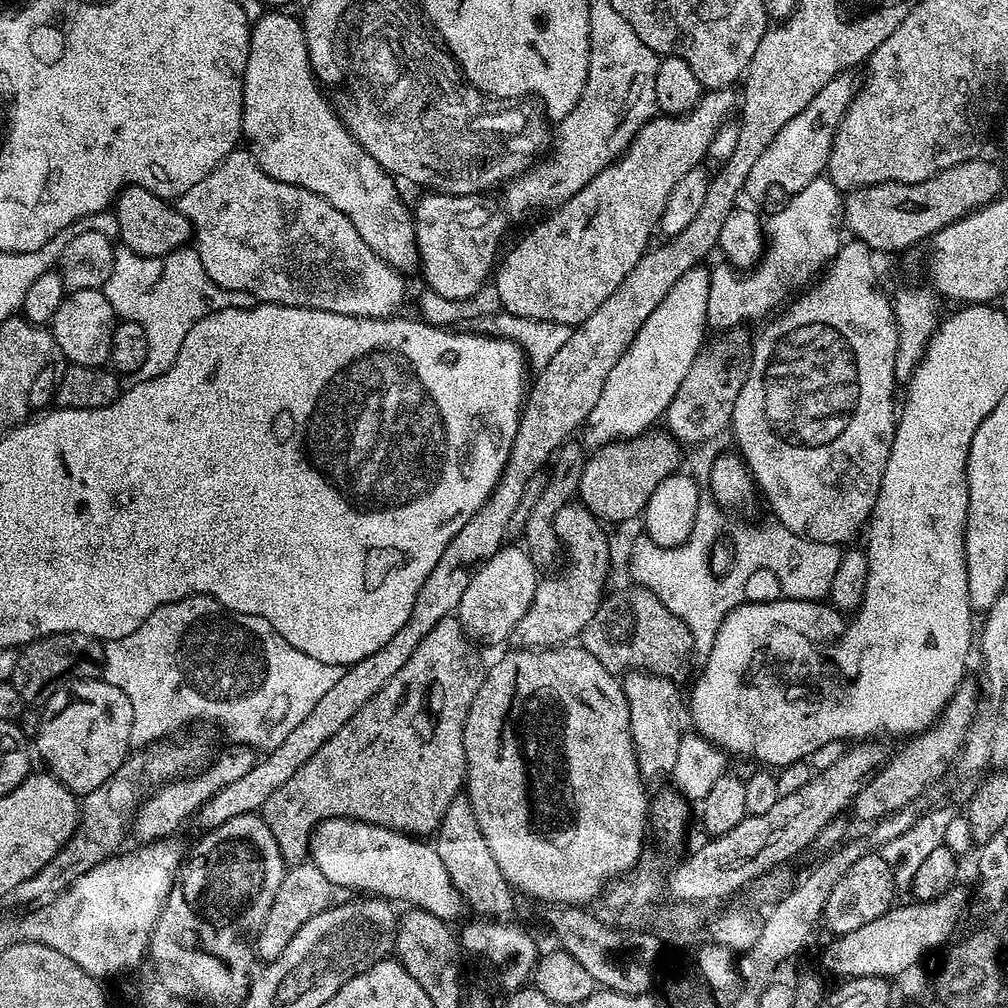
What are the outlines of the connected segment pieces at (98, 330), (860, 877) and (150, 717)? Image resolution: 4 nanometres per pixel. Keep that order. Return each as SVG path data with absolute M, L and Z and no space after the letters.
M98 288L90 290L69 291L64 297L62 306L54 314L50 323L50 331L54 342L58 342L58 350L62 350L68 364L78 366L105 367L112 355L112 339L118 323L116 311Z
M866 854L858 858L838 878L838 886L830 890L830 894L824 903L824 914L822 917L823 927L828 927L832 934L841 936L850 934L850 930L858 930L858 926L866 926L866 922L874 922L874 918L882 918L889 908L893 907L892 900L898 895L898 889L892 877L892 868L886 866L886 862L879 854Z
M188 596L173 604L163 604L134 634L107 641L102 648L103 656L103 680L118 686L130 698L130 710L134 712L130 730L133 745L154 744L179 733L179 728L195 720L209 720L228 731L233 745L264 754L280 745L282 738L310 714L312 707L342 678L345 669L343 664L318 662L318 658L302 654L264 616L231 612L210 596Z

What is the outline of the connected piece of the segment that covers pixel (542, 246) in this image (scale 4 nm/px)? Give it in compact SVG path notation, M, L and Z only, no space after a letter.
M732 88L708 90L701 95L699 104L688 115L665 116L660 114L649 120L647 124L644 124L639 134L632 139L632 144L619 160L603 168L590 182L586 182L586 186L582 186L582 190L578 190L578 194L571 196L565 204L561 204L559 208L549 211L545 215L548 217L541 224L536 224L529 230L528 237L525 240L518 241L508 253L505 251L494 274L494 283L498 290L501 309L509 317L517 320L550 320L556 326L575 326L590 318L594 314L594 310L598 310L598 306L602 306L602 302L606 302L606 298L610 298L610 294L614 294L614 290L618 290L618 286L622 286L622 278L626 278L626 274L630 274L630 270L634 270L634 266L638 266L638 258L642 258L644 253L648 251L650 247L648 239L651 238L652 232L654 236L654 233L657 231L662 218L662 210L666 210L666 202L668 201L670 190L674 190L674 186L687 172L701 167L705 163L704 160L708 156L708 147L714 142L714 134L720 128L725 127L727 120L724 119L731 112L733 115L737 111L738 96L737 93L736 96L734 93L735 91Z

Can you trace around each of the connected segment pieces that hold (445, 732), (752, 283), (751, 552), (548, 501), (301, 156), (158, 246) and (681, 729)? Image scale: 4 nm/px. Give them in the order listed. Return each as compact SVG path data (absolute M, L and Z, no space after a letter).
M455 615L442 618L442 622L418 642L418 650L410 654L410 662L406 662L406 666L402 666L402 670L398 670L398 674L394 674L394 678L390 678L330 742L323 744L286 786L278 786L278 790L270 794L262 815L285 861L303 861L309 855L309 840L316 824L335 816L377 824L417 838L431 837L439 829L446 806L461 795L466 784L466 714L470 714L470 702L474 702L474 694L478 694L486 675L485 665L480 665L480 656L472 646L473 641Z
M821 178L810 182L810 186L789 200L792 201L785 208L766 220L766 247L755 268L743 274L731 266L711 269L707 323L713 329L731 330L747 325L747 320L763 321L771 317L791 292L799 293L812 280L811 276L827 269L838 254L844 214L841 189L835 188L831 180Z
M701 499L694 518L694 526L688 540L673 548L658 545L649 538L641 538L632 544L632 553L628 556L628 572L635 583L642 588L649 588L690 630L694 638L693 653L706 658L714 646L714 638L722 622L740 604L745 603L744 587L746 578L759 568L774 570L780 583L781 593L794 600L823 601L825 589L804 588L804 548L806 542L795 536L790 530L779 526L759 528L756 524L744 524L732 536L732 548L736 551L736 561L725 576L716 577L708 563L712 560L712 547L716 539L724 532L725 509L715 499Z
M572 438L560 445L556 450L556 455L552 467L554 472L549 480L543 481L539 496L535 497L532 509L527 509L522 525L524 531L523 547L526 549L530 559L540 570L548 570L553 567L552 563L559 557L562 547L559 538L555 534L555 515L564 504L569 503L579 490L579 482L582 478L582 470L586 459L586 448L579 439Z
M268 10L260 21L251 25L252 37L248 43L248 57L244 71L244 126L243 139L258 166L270 178L287 184L297 184L330 202L362 234L366 246L378 253L391 268L401 274L416 272L420 255L416 249L416 225L413 213L400 201L397 181L384 171L369 152L348 132L348 127L336 115L335 107L324 97L321 87L312 74L303 23L295 15L287 16L284 10Z
M137 184L123 188L114 201L120 231L119 243L145 258L163 258L174 250L185 247L194 236L192 224L181 214L179 207L167 208L164 204L167 204L165 197L155 196Z
M632 671L623 675L621 684L630 710L631 736L641 775L648 780L669 777L690 720L687 703L678 696L677 683L650 672Z

